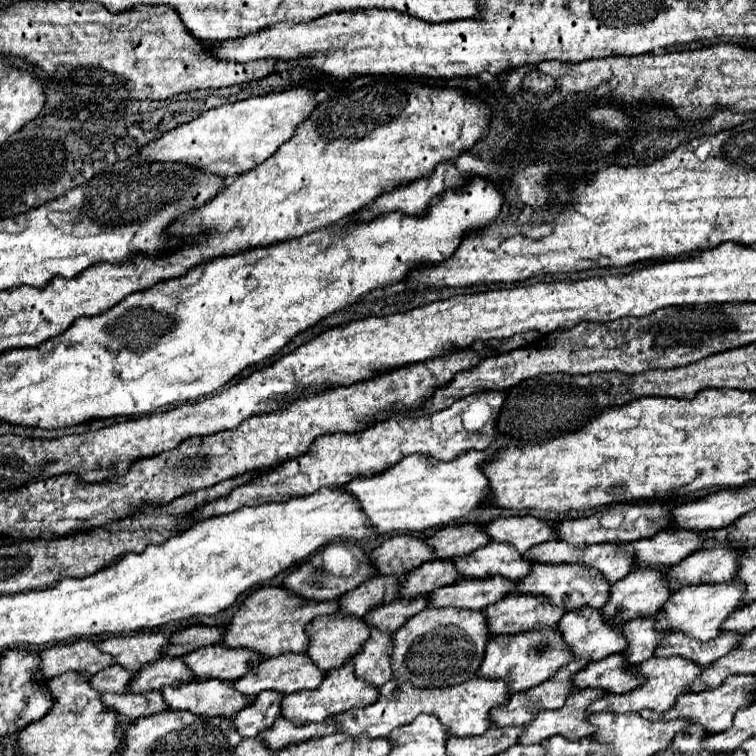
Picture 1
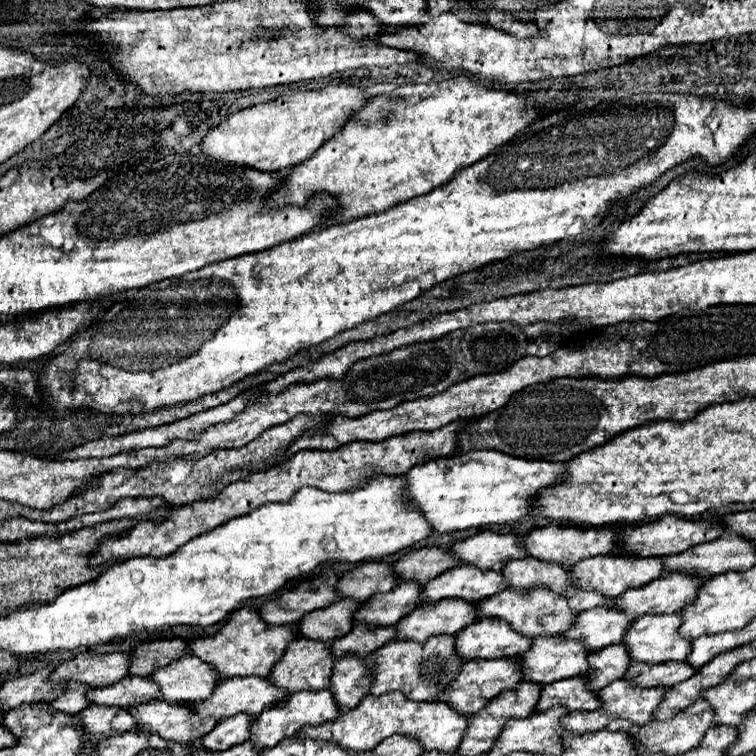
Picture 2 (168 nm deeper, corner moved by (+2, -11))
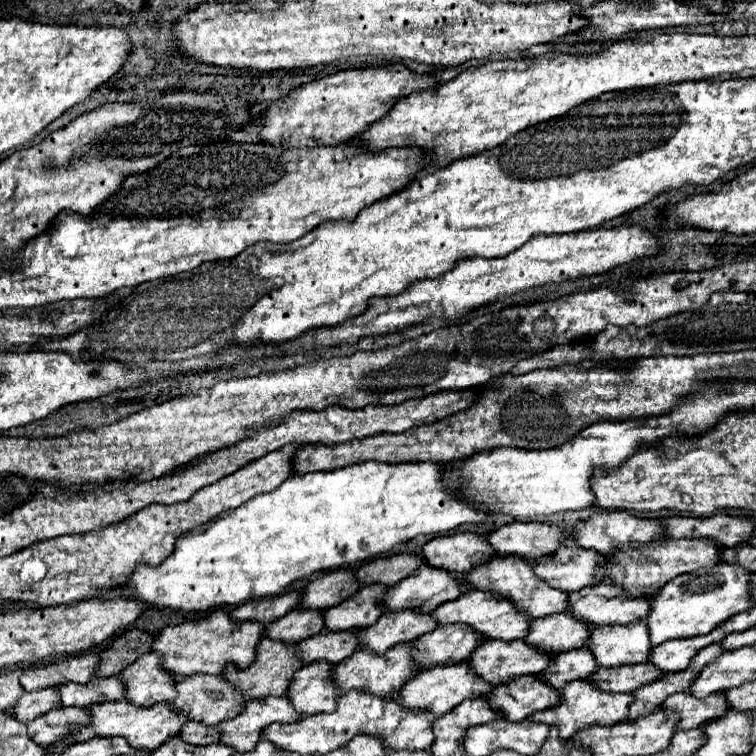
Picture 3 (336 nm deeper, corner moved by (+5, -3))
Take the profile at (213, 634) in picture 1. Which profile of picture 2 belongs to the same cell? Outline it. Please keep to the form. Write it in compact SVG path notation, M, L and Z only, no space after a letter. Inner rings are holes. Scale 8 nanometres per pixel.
M163 638L139 644L131 652L131 672L129 676L147 678L155 668L163 668L173 660L179 660L187 654L187 642L181 638Z

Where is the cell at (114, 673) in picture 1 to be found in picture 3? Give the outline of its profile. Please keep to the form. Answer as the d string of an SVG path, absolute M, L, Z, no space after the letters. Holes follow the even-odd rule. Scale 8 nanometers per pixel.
M50 686L50 688L36 690L36 692L26 692L26 694L16 702L16 706L12 708L12 712L14 712L14 716L18 716L18 720L30 722L30 720L46 714L48 710L58 708L58 706L60 706L58 702L60 702L60 698L58 698L58 688L56 688L56 686Z

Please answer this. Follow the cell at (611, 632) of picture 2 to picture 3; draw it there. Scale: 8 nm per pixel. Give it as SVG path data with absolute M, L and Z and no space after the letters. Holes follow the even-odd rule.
M560 612L546 618L532 620L530 632L524 640L534 648L540 648L548 654L568 652L572 648L582 648L590 640L592 624L578 620L572 612Z

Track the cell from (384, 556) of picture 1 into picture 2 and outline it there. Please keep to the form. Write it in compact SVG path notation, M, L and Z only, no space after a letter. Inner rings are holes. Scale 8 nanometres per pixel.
M365 562L355 566L351 572L343 574L335 588L341 598L353 598L353 600L365 602L377 592L389 592L399 582L401 580L393 574L389 564Z

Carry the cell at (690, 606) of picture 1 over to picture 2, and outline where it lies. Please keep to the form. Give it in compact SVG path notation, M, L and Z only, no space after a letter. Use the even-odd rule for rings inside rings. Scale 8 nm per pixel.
M661 614L661 616L641 616L639 620L635 620L625 636L623 636L623 644L627 648L627 656L631 662L643 662L643 664L663 664L663 662L683 662L689 652L691 652L691 640L679 636L677 628L681 624L681 614Z

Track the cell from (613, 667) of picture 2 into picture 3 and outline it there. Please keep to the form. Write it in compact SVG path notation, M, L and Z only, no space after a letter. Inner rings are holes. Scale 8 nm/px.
M588 648L560 652L554 660L556 660L556 664L540 676L544 676L544 680L548 680L554 688L560 688L560 690L572 680L592 676L598 668L598 662L596 662L594 654L588 652Z

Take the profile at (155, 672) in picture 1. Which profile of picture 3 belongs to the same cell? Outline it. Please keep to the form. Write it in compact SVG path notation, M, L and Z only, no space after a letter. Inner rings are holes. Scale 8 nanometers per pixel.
M118 676L112 678L96 678L88 684L68 682L60 686L60 702L62 706L80 706L88 708L92 704L108 702L108 700L124 700L124 682Z

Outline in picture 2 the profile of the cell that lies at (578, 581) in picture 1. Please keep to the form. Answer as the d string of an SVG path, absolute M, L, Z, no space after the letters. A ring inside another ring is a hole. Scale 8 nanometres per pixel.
M507 588L495 596L489 596L479 602L477 618L501 618L505 620L515 632L527 636L527 638L539 638L539 636L555 636L565 632L571 622L577 618L575 612L569 610L567 600L549 588L533 588L529 592L517 592L513 588Z

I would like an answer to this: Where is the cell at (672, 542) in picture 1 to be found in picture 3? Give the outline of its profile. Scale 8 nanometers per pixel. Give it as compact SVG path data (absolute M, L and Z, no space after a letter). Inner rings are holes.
M574 542L560 546L552 558L542 558L534 570L546 584L568 594L606 580L604 562L594 562L594 552Z

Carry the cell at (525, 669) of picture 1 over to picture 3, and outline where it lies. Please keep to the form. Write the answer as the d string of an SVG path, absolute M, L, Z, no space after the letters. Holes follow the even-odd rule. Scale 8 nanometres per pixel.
M460 662L460 664L450 664L450 666L432 666L418 672L412 680L408 680L408 684L402 686L400 692L392 694L392 698L404 704L406 708L422 708L422 710L434 712L434 716L442 716L450 712L452 708L456 708L462 700L484 696L492 688L494 686L488 684L484 678L474 676L468 662Z

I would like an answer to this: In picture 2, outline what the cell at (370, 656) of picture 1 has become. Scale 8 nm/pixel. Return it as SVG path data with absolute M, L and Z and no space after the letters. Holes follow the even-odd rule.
M343 656L335 660L329 690L341 710L355 708L369 694L371 672L359 656Z

